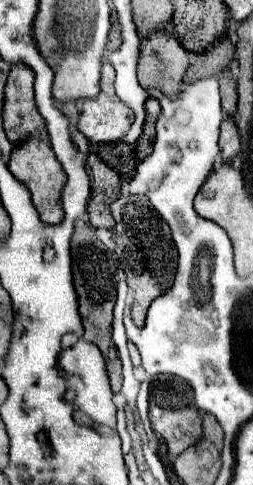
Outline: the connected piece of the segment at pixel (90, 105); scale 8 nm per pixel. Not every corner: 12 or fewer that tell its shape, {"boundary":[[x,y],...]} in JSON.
{"boundary":[[103,64],[101,92],[85,100],[79,130],[91,142],[117,142],[133,112],[117,98],[115,70]]}

